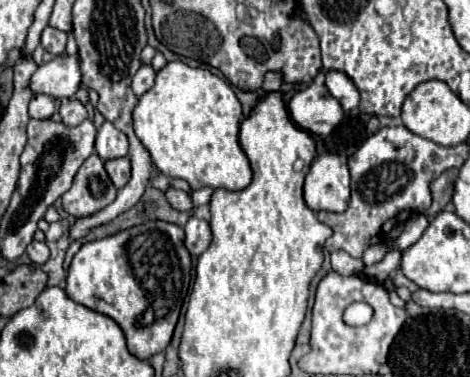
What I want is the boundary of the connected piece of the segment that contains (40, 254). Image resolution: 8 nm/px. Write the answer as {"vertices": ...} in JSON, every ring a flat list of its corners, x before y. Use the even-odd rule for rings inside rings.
{"vertices":[[33,240,33,242,27,246,27,256,31,258,33,264,43,266,43,264,49,260,49,248,47,248,45,242,37,242,37,240]]}

